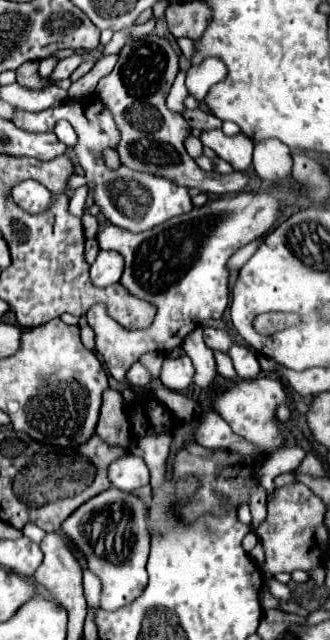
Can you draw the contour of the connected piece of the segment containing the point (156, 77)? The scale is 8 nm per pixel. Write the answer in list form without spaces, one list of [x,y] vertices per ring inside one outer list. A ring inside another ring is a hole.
[[[149,34],[139,40],[131,40],[121,48],[117,66],[109,76],[105,76],[95,94],[103,100],[103,104],[113,112],[115,124],[121,132],[121,140],[117,144],[117,154],[121,164],[133,168],[137,172],[149,172],[153,176],[165,176],[167,180],[175,180],[185,188],[197,188],[209,194],[233,194],[241,192],[247,182],[247,172],[231,172],[217,174],[201,170],[195,160],[185,152],[183,140],[189,136],[189,124],[183,116],[169,112],[165,106],[167,92],[179,72],[177,54],[169,46],[165,38]],[[151,68],[151,72],[149,72]]]

